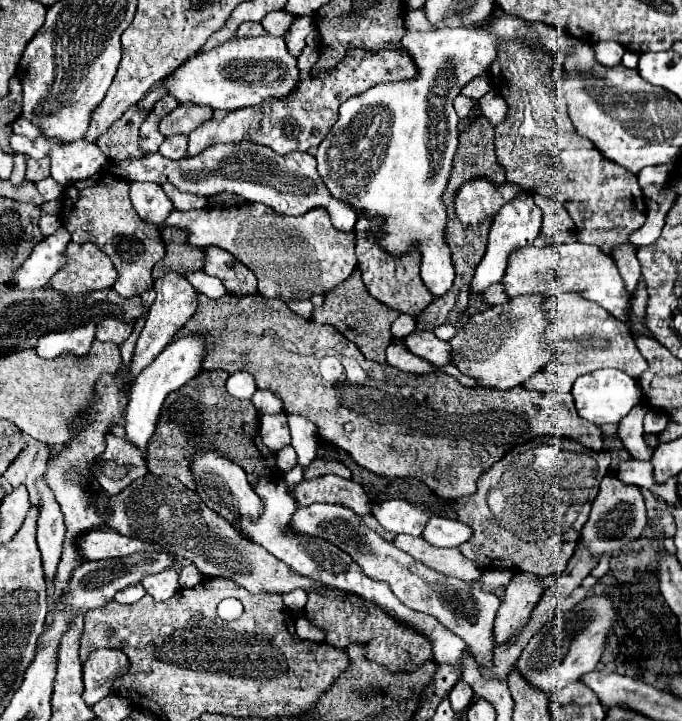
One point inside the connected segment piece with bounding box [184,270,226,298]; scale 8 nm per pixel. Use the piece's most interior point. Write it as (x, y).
(212, 287)

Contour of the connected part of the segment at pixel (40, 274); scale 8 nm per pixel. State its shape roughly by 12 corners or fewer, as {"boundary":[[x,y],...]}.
{"boundary":[[70,232],[40,240],[10,284],[44,287],[62,266]]}

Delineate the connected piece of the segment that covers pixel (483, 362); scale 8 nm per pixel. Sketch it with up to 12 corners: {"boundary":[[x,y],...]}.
{"boundary":[[546,294],[476,312],[452,364],[508,390],[554,358]]}

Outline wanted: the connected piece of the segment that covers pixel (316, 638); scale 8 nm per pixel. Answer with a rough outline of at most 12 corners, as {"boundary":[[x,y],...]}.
{"boundary":[[304,616],[296,620],[300,638],[322,642],[324,632]]}

